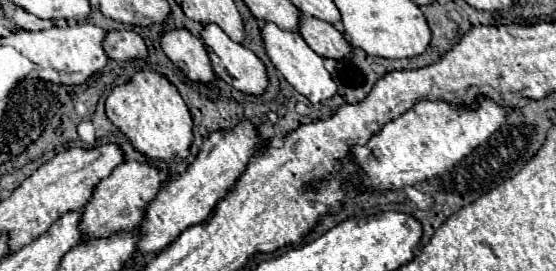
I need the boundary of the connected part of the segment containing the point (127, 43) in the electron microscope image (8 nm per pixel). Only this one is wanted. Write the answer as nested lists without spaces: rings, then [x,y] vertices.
[[[114,30],[104,38],[104,50],[112,60],[126,62],[148,56],[148,48],[144,40],[134,30]]]

